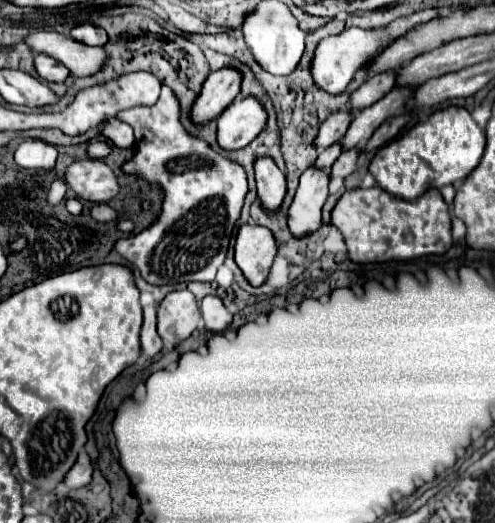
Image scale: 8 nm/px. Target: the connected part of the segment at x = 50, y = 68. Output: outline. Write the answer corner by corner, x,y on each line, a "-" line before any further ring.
36,54
34,56
34,68
40,74
40,78
48,80
48,82
64,82
70,74
66,66
62,66
58,60
54,60
46,54

